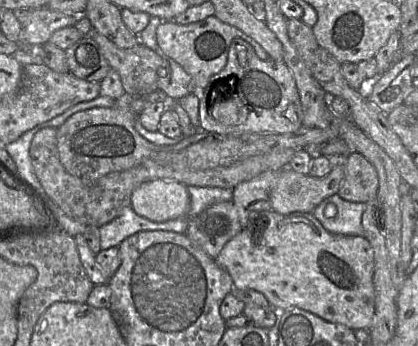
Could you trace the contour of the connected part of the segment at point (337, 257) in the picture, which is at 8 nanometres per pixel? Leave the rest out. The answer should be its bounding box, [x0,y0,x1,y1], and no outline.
[214,210,375,330]

